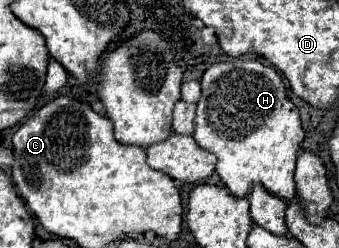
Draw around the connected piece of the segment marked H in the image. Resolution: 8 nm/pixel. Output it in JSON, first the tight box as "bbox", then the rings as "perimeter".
{"bbox":[192,58,304,200],"perimeter":[[[238,58],[232,62],[212,64],[202,76],[202,96],[196,104],[192,136],[202,148],[218,156],[216,174],[234,196],[246,196],[252,184],[262,184],[270,194],[276,194],[284,200],[292,200],[296,196],[294,168],[300,142],[304,140],[304,130],[298,118],[298,110],[288,100],[284,82],[276,68],[262,64],[256,58]]]}

